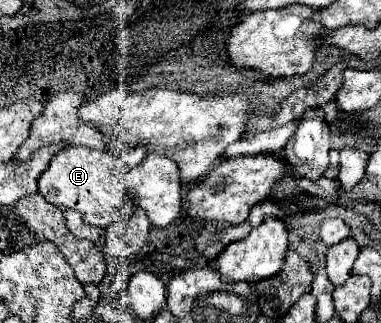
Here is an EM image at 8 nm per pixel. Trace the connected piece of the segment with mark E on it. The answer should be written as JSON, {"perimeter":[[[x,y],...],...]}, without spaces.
{"perimeter":[[[69,146],[61,152],[57,152],[45,172],[41,172],[37,180],[39,192],[55,206],[59,208],[73,208],[81,212],[87,224],[105,228],[113,224],[117,218],[121,218],[121,210],[127,208],[129,196],[123,182],[113,178],[113,154],[111,152],[99,152],[95,148],[87,146]]]}

